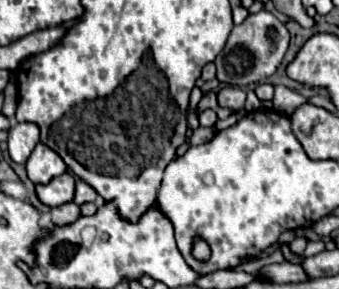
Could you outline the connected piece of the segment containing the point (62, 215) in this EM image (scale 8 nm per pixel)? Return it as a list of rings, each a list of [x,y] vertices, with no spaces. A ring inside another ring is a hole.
[[[66,203],[66,205],[60,205],[60,207],[54,207],[54,209],[52,209],[52,223],[54,223],[56,227],[70,225],[70,223],[74,223],[78,217],[80,217],[80,207],[78,207],[76,203]]]

